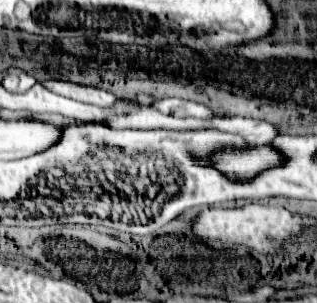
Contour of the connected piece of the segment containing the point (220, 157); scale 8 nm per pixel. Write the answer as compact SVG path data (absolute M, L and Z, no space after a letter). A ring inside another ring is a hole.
M249 147L241 151L219 151L213 155L215 165L231 179L249 179L255 173L279 165L281 155L271 147Z

